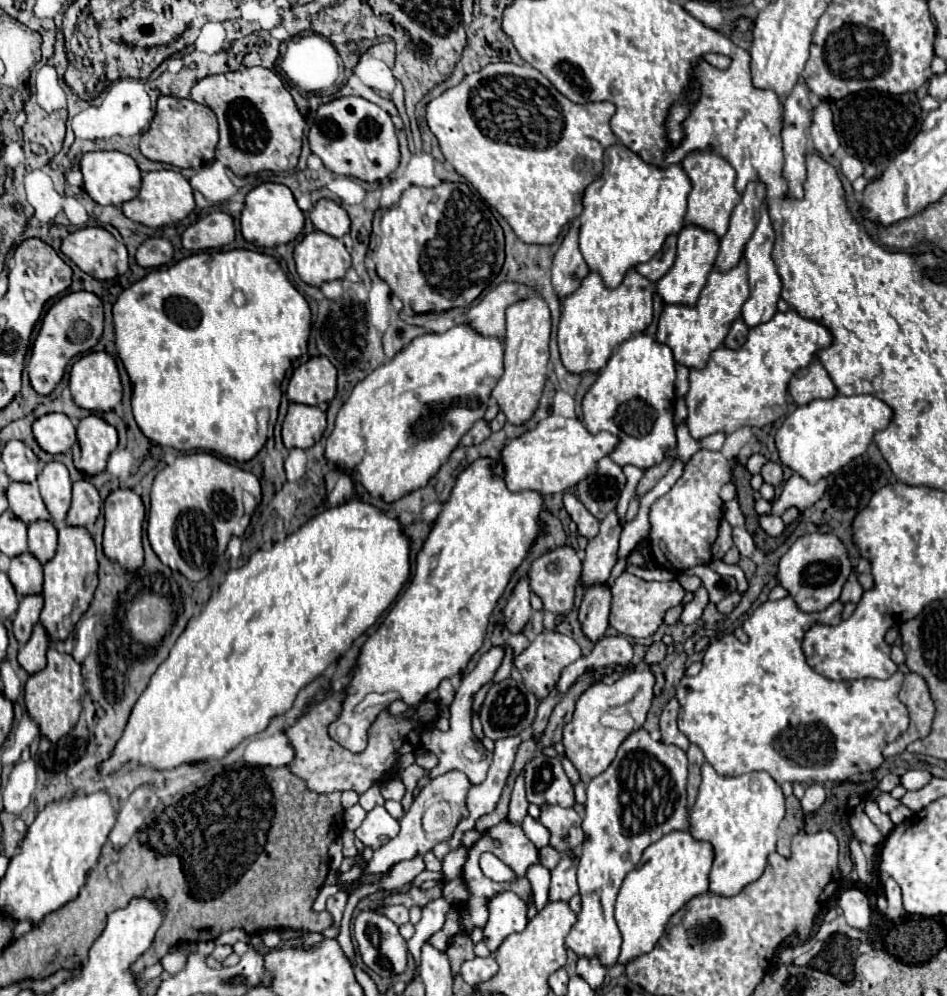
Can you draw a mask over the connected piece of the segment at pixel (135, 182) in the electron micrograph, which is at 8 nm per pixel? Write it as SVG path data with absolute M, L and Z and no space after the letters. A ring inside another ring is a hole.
M87 152L81 158L81 172L83 172L83 188L97 204L113 204L121 206L123 202L137 196L141 188L141 174L133 158L121 152Z

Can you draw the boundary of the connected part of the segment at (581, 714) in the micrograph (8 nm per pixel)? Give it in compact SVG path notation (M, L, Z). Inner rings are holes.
M627 670L617 682L613 684L591 684L577 700L575 704L575 714L571 718L569 724L565 724L563 728L563 746L565 746L565 758L569 758L573 762L573 766L579 772L581 782L587 786L591 782L591 778L595 778L597 774L605 772L609 768L609 764L613 762L621 742L635 730L639 730L647 718L647 712L651 708L651 700L653 700L653 672L651 670ZM629 714L629 732L619 728L613 718L625 716Z

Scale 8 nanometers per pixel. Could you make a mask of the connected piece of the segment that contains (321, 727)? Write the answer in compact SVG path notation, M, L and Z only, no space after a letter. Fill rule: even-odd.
M343 692L325 696L325 700L309 706L297 718L297 722L287 728L287 736L295 748L295 760L289 764L289 770L297 774L299 778L303 778L311 790L321 792L321 794L333 792L333 790L339 790L339 792L355 790L357 794L363 794L371 784L383 782L387 778L389 770L395 766L401 754L415 752L421 744L419 736L423 732L423 726L419 722L411 722L405 716L393 718L389 716L389 712L381 712L369 730L369 744L365 752L353 754L345 750L335 740L331 740L327 734L329 722L333 722L341 712L343 698L345 698Z

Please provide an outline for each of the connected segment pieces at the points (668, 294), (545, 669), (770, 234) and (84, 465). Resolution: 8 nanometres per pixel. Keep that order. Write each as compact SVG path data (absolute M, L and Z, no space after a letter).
M685 226L679 232L679 242L677 242L677 258L675 264L671 266L671 270L655 282L655 290L659 294L659 298L665 304L681 304L681 306L695 306L697 304L697 296L703 290L707 276L713 268L713 262L717 258L717 250L719 250L719 240L713 232L705 232L697 226Z
M547 630L547 632L537 634L537 636L529 642L529 646L527 646L521 654L515 656L515 668L519 670L519 674L521 674L523 682L525 682L525 686L529 688L529 692L533 692L533 694L541 700L541 698L545 698L545 696L549 694L549 690L555 686L555 682L559 680L561 670L563 670L567 664L575 662L577 658L581 658L581 650L579 650L579 646L577 646L577 642L575 642L573 638L563 636L563 634L559 634L559 632L553 632L553 630Z
M761 206L761 218L757 224L757 230L753 232L751 240L745 244L745 262L747 262L747 276L749 276L749 298L743 304L743 322L753 328L759 326L763 322L769 322L773 318L773 314L777 312L777 300L781 298L781 278L777 274L777 266L771 258L771 250L773 250L773 242L775 242L775 232L771 228L771 220L767 216L767 206Z
M97 414L79 420L77 444L73 446L73 462L85 474L105 470L111 450L117 448L117 430Z

